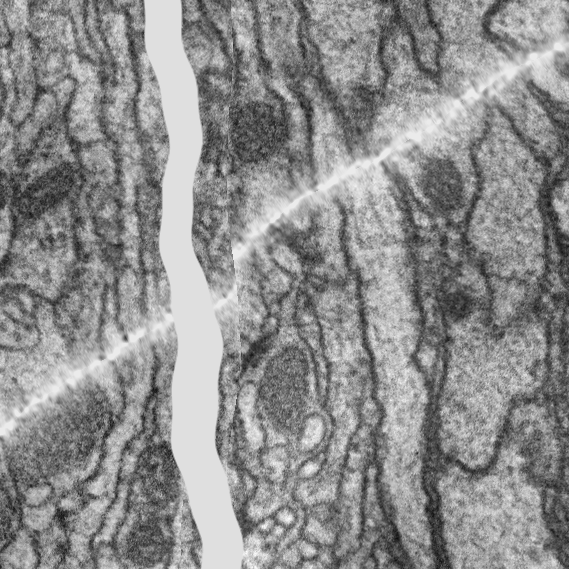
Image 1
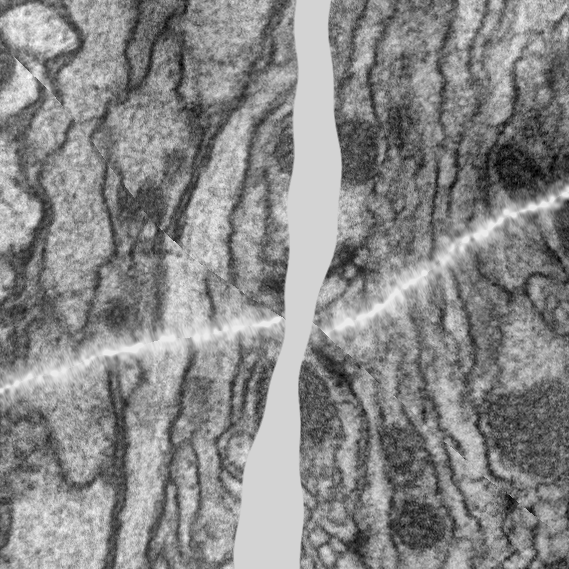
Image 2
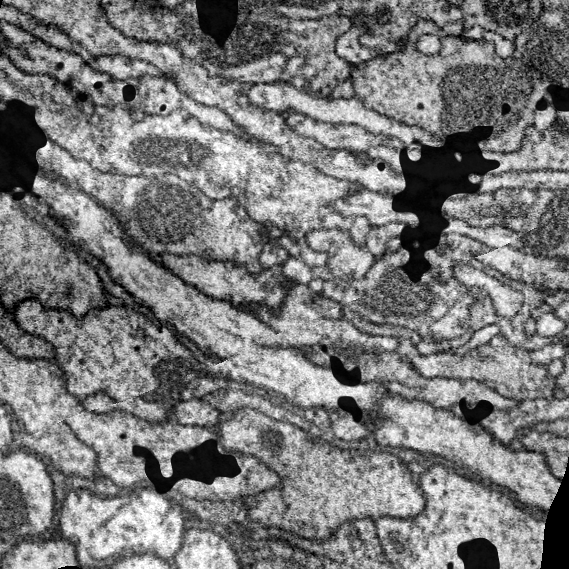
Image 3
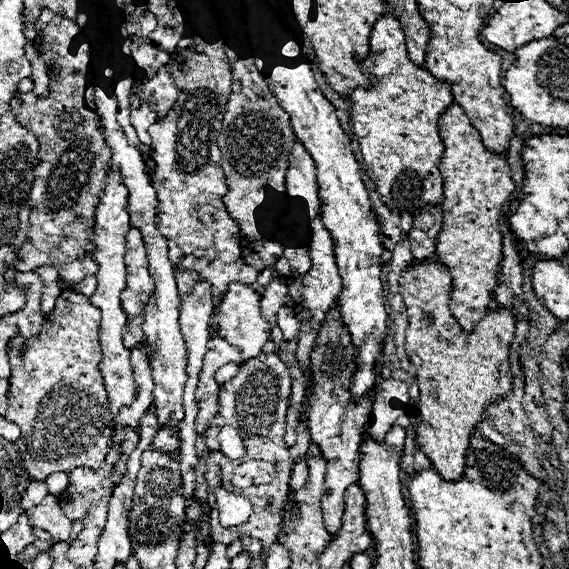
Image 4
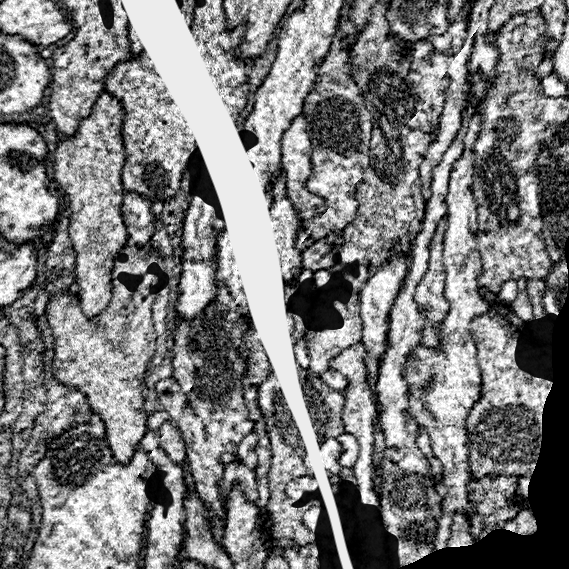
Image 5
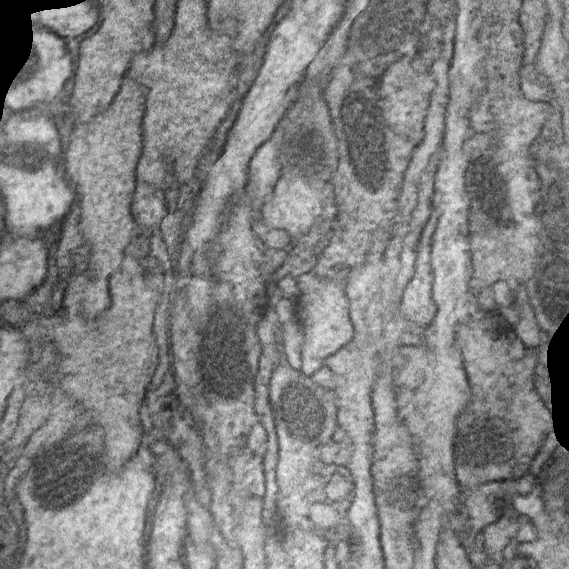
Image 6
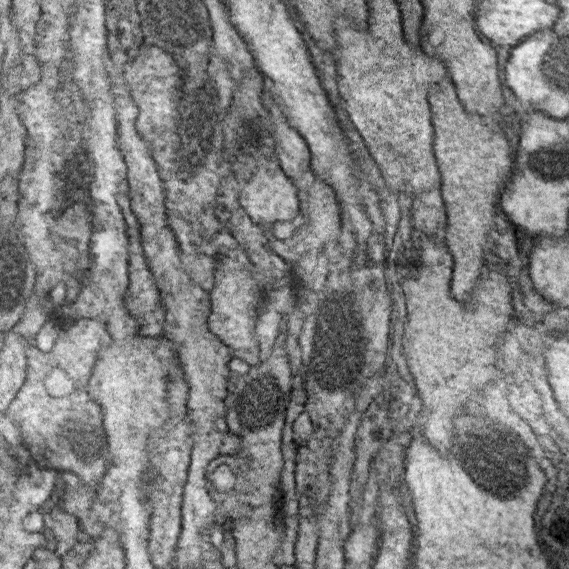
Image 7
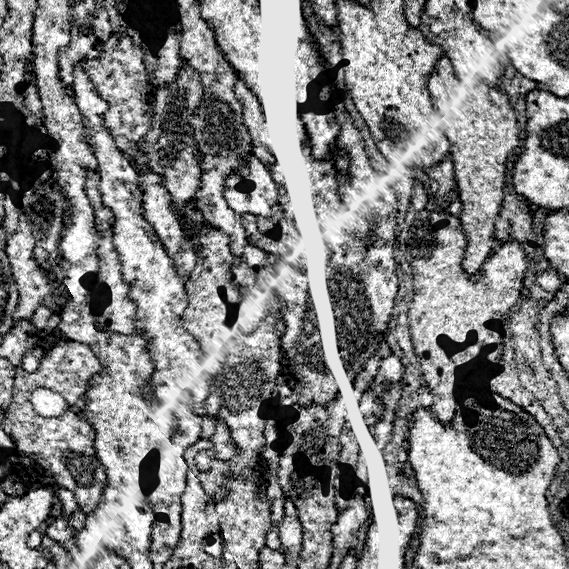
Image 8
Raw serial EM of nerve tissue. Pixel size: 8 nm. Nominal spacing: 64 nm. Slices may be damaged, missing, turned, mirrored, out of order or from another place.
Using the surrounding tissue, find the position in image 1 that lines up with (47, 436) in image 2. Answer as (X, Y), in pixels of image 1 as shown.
(508, 418)

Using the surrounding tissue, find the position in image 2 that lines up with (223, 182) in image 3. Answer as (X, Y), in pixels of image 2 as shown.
(392, 196)

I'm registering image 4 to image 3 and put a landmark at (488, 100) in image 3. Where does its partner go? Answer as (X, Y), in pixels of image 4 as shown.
(61, 425)

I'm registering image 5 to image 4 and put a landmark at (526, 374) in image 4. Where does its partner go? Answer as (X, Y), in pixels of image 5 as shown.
(33, 369)

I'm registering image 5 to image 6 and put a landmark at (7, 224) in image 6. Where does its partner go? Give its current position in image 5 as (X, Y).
(0, 224)

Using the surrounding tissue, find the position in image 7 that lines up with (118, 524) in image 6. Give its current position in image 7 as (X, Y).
(442, 515)

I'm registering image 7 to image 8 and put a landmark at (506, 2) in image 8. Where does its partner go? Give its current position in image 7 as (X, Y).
(510, 10)

